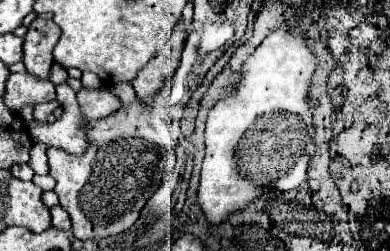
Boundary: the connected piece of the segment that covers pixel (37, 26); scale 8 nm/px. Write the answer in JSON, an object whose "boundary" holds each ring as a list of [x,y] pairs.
{"boundary":[[[35,18],[25,34],[23,64],[39,78],[47,78],[54,63],[53,49],[61,32],[53,20]]]}

